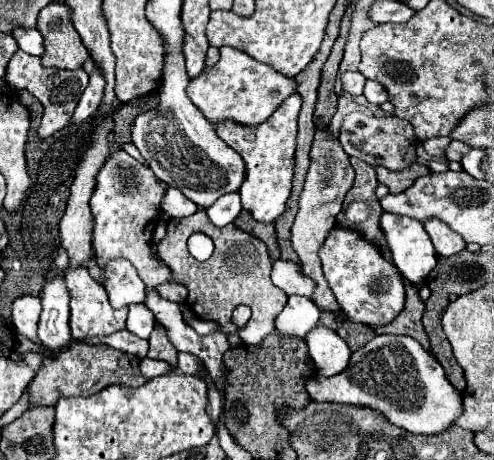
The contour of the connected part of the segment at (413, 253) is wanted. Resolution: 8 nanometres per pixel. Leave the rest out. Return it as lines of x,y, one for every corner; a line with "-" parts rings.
382,213
380,227
400,273
412,283
424,283
438,259
424,225
412,217

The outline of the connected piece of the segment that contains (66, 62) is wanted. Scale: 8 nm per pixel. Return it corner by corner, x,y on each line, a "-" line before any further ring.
50,3
40,11
36,29
42,33
46,45
46,53
42,57
44,67
80,69
90,59
90,53
70,17
72,11
66,3

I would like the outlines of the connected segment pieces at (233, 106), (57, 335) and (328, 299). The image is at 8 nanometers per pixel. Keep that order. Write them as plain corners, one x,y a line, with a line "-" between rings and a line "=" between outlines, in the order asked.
220,47
220,61
188,85
188,97
210,123
232,119
242,125
258,125
266,121
292,91
296,91
296,81
292,77
284,77
276,69
234,47
=
64,249
58,251
54,261
54,277
44,283
42,289
42,313
38,323
40,341
52,351
64,351
72,345
70,333
70,317
68,317
68,301
70,293
64,283
64,273
68,269
68,255
=
322,125
322,129
316,127
312,149
310,149
310,169
308,169
306,185
302,189
302,195
300,195
300,209
298,209
296,221
292,225
292,245
298,253
298,259
302,263
304,273
318,283
312,299
324,311
338,311
340,307
336,305
332,289
324,281
318,251
324,245
328,233
332,231
332,225
336,223
336,215
342,211
344,197
352,185
354,185
354,169
350,165
350,157
344,153
338,137
332,135
328,125

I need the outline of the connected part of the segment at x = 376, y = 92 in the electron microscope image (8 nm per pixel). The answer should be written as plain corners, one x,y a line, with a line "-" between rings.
366,81
364,87
364,95
372,105
382,105
388,101
388,91
384,89
384,85
380,85
378,81

